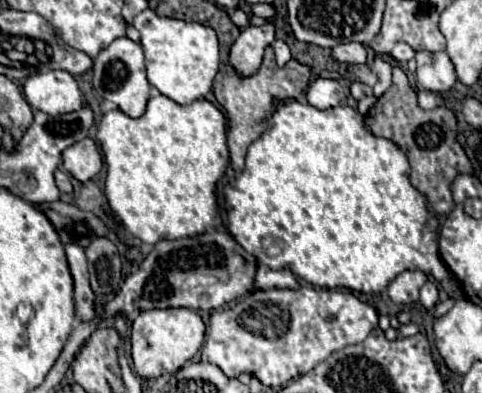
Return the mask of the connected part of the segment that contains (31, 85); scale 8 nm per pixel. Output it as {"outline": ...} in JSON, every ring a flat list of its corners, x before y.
{"outline":[[50,70,46,74,28,76,22,90,34,110,50,116,68,114,70,110,82,108,84,94,72,74,66,70]]}

